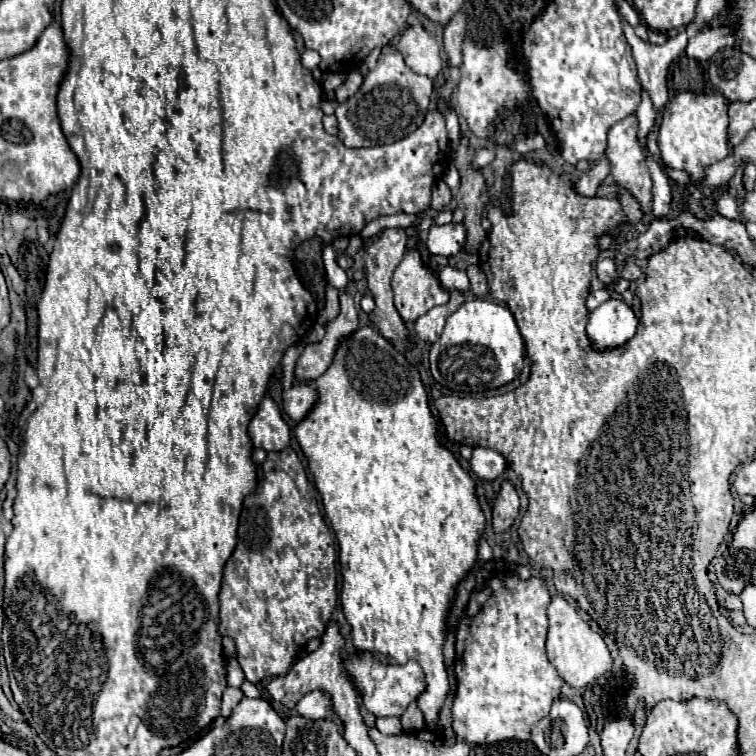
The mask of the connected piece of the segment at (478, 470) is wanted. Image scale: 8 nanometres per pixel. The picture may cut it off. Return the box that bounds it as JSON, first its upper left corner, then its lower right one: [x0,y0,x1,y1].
[470,448,506,480]

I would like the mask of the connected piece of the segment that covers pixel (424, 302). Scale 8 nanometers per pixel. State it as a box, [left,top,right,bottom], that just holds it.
[392,248,449,322]

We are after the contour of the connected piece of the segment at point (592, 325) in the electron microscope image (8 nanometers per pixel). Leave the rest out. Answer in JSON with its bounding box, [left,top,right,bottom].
[588,298,638,348]

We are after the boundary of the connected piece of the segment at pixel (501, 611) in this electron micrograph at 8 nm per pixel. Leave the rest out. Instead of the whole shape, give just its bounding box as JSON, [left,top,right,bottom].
[452,570,562,744]

